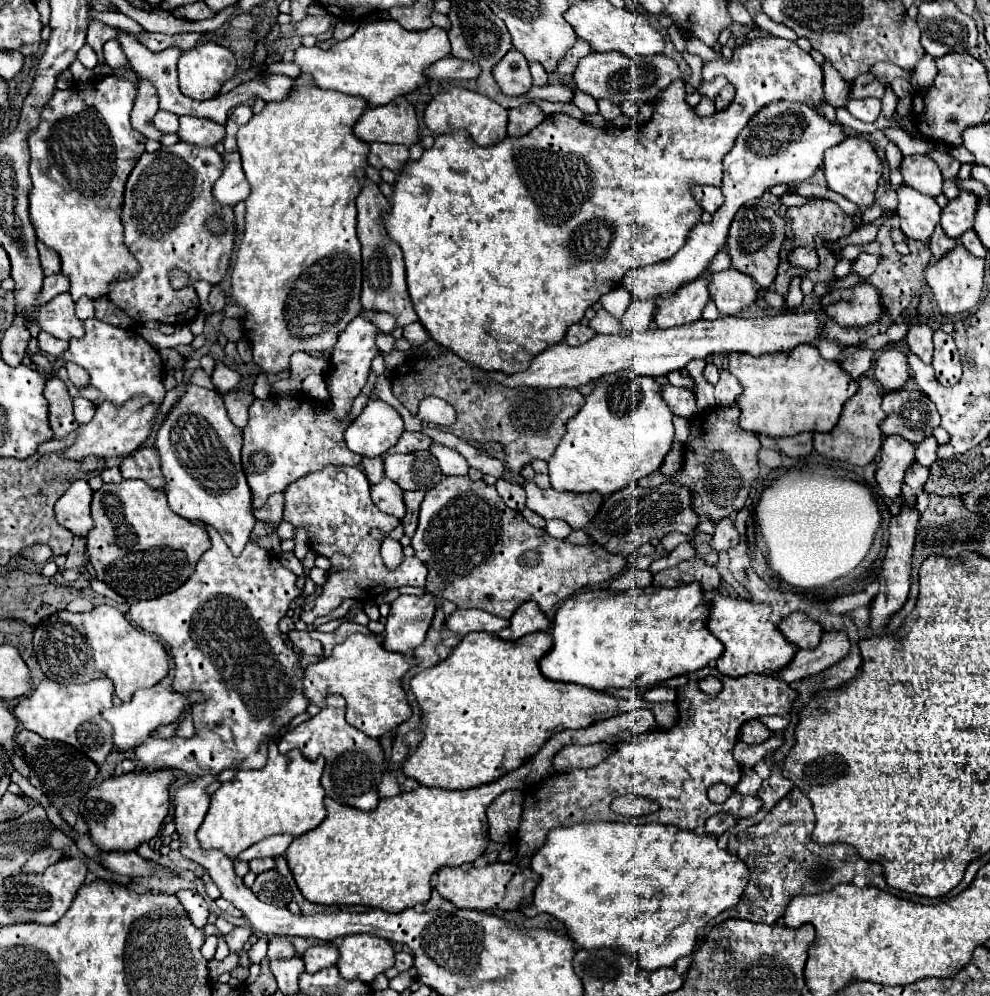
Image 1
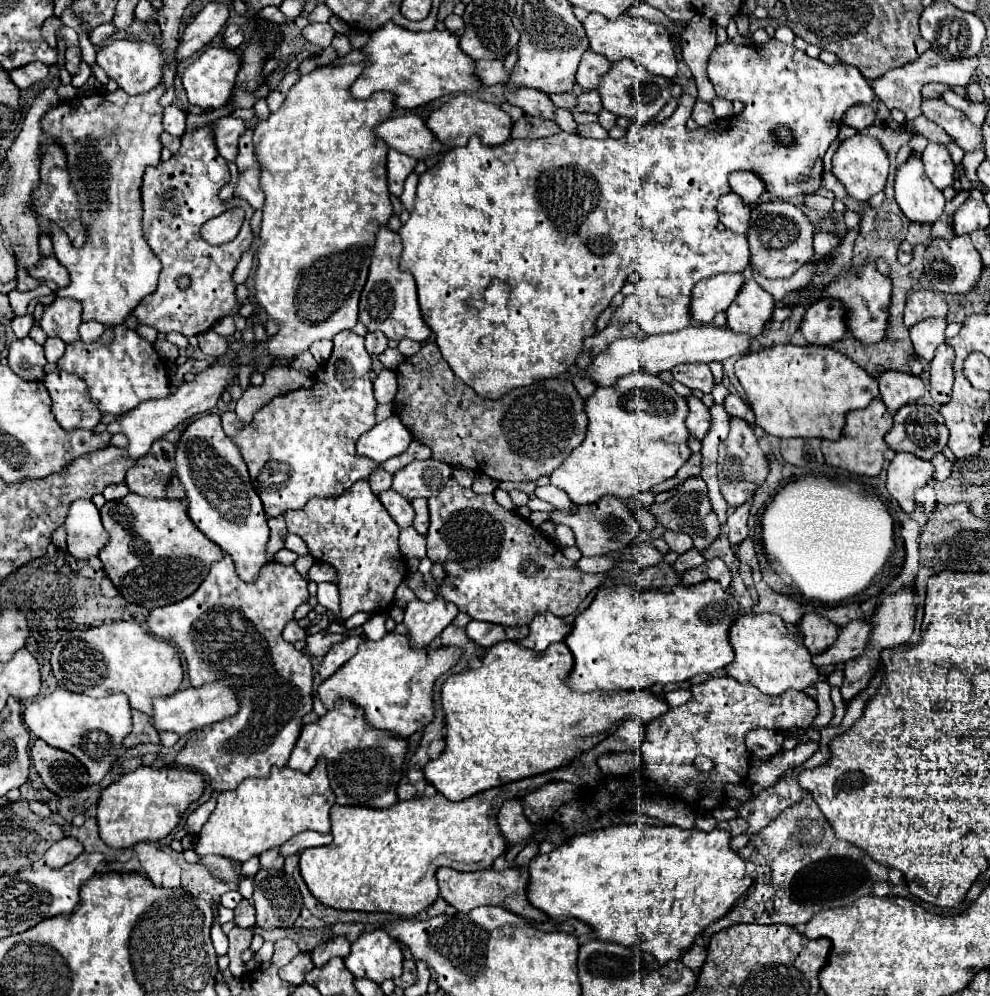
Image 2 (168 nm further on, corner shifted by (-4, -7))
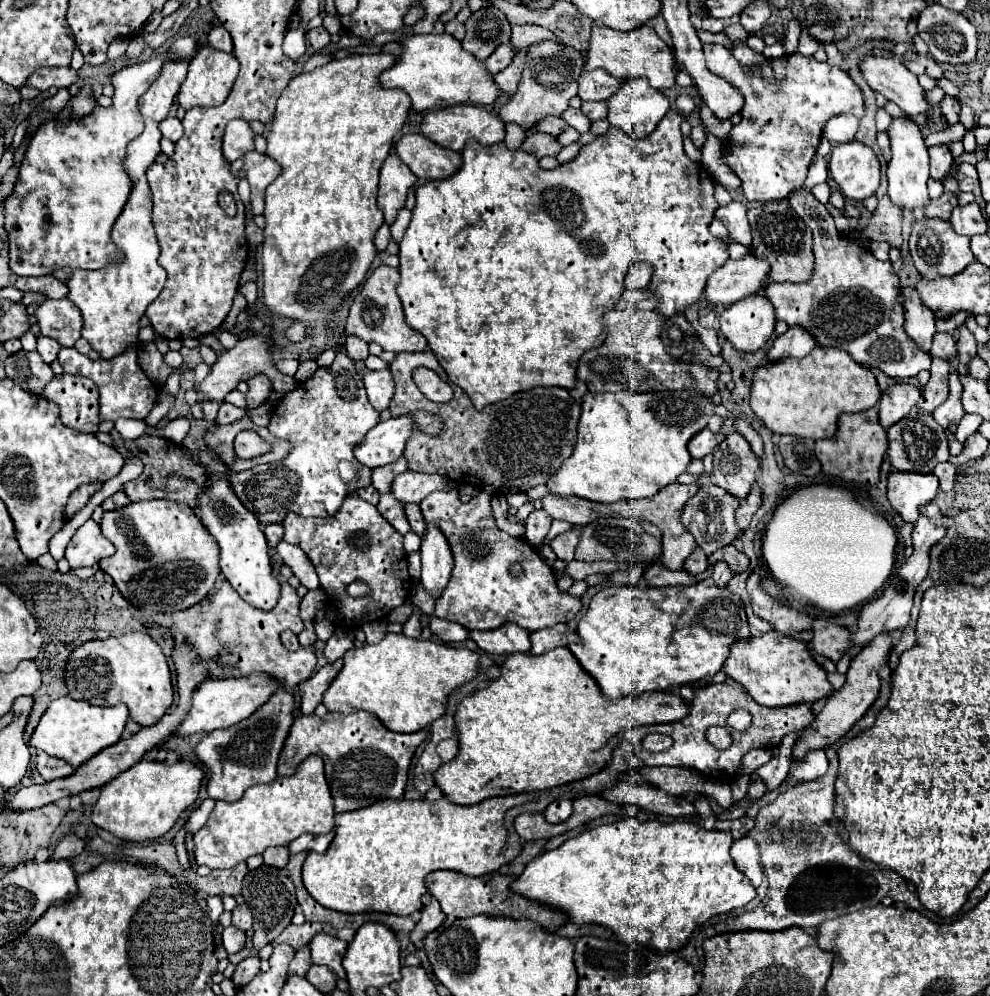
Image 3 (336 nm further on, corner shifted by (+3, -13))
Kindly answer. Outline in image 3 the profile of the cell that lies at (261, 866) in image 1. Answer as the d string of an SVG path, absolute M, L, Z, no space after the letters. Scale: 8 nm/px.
M272 847L272 849L266 849L264 851L264 865L268 867L276 867L276 869L282 869L286 863L288 863L288 849L286 847Z

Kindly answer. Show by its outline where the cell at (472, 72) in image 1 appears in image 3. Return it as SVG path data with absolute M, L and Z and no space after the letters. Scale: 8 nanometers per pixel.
M508 43L508 45L500 45L500 49L496 49L496 53L492 53L492 57L488 57L488 59L484 61L488 75L494 77L496 73L500 73L504 67L510 65L512 57L514 57L512 45L510 45L510 43Z

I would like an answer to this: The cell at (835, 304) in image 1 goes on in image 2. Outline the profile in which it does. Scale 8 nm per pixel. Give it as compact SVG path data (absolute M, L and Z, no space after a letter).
M833 299L817 301L805 311L799 331L811 345L831 345L843 339L847 331L843 323L843 307Z

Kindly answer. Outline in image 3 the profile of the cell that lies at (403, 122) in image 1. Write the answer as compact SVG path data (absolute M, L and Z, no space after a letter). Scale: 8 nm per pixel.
M408 133L394 145L394 153L420 179L432 181L450 177L460 167L460 153L448 151L420 133Z

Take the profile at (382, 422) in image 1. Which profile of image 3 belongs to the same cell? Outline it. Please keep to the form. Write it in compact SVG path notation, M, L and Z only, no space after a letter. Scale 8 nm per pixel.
M424 411L408 417L388 419L378 423L372 431L368 431L362 443L354 447L354 455L360 463L364 463L370 469L388 465L402 457L404 445L416 427L426 433L438 433L442 429L440 419Z

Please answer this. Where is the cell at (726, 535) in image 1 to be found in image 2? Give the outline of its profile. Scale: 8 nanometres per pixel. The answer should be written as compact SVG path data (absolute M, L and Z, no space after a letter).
M749 503L735 507L725 523L727 529L727 537L731 545L739 545L741 541L745 541L749 529L747 529L747 519L749 519Z

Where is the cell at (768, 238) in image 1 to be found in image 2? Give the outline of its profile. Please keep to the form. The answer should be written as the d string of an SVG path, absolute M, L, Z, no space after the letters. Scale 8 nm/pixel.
M763 201L753 207L747 239L751 247L751 265L769 279L791 277L813 257L813 223L801 207L789 201Z

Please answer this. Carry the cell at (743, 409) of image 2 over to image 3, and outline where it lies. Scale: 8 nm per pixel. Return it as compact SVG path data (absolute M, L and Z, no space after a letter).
M734 419L734 429L750 443L752 451L754 451L758 457L764 453L762 439L760 439L760 435L756 433L756 429L750 425L750 421L746 421L746 419Z

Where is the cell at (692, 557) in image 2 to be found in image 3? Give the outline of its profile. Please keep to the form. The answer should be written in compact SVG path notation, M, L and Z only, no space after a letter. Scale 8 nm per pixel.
M696 547L694 551L692 551L692 555L684 561L684 571L686 573L690 573L690 575L698 575L698 573L702 573L704 569L708 567L708 559L706 559L706 553L700 549L700 547Z

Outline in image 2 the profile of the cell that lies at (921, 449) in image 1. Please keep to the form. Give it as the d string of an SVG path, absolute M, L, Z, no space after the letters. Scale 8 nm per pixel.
M939 453L939 455L935 455L933 459L931 459L931 463L933 463L933 467L935 467L935 479L937 481L943 481L943 479L947 479L949 475L951 475L951 467L953 467L953 463L943 455L943 453Z

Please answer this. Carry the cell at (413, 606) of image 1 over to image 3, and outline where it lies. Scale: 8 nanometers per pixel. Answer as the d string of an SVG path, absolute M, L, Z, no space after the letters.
M432 525L428 527L428 531L422 539L420 555L422 555L420 583L424 585L426 593L436 601L440 597L440 593L444 591L444 587L450 579L450 571L452 571L452 551L448 549L448 541L440 533L440 529L436 529Z

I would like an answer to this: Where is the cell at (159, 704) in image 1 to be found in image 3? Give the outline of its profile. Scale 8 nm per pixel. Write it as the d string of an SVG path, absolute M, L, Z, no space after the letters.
M256 675L242 679L206 679L192 693L192 707L188 715L182 719L182 723L174 729L174 735L182 737L230 727L242 721L244 717L250 717L272 695L272 689L276 689L276 685L272 685L268 677L256 677Z

